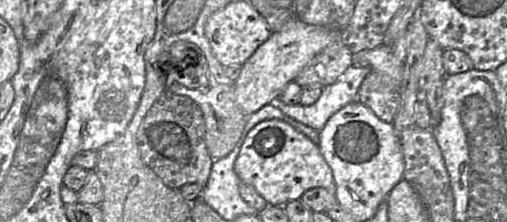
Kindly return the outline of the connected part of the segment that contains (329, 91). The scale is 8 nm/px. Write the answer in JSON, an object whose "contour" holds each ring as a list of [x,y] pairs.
{"contour":[[[350,66],[335,83],[324,87],[319,99],[310,106],[289,105],[278,98],[271,104],[285,115],[321,131],[332,115],[358,99],[360,85],[371,71],[370,66]]]}

